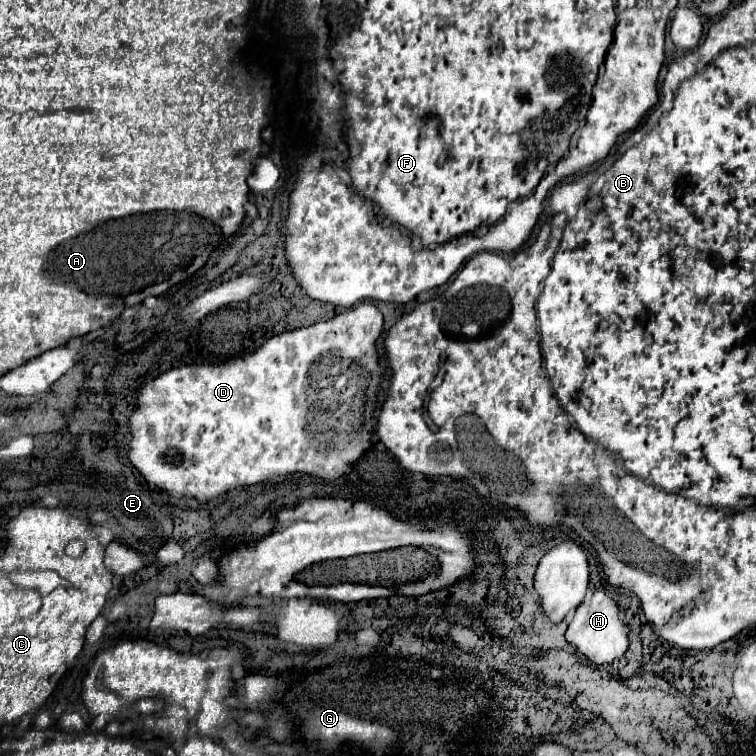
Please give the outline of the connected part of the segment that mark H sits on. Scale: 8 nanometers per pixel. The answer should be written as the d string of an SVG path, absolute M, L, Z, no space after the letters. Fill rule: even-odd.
M594 588L592 596L574 610L572 622L566 630L566 640L578 648L578 652L592 664L610 664L620 658L628 648L628 632L630 628L624 624L624 612L618 608L618 602L610 596L606 588Z

